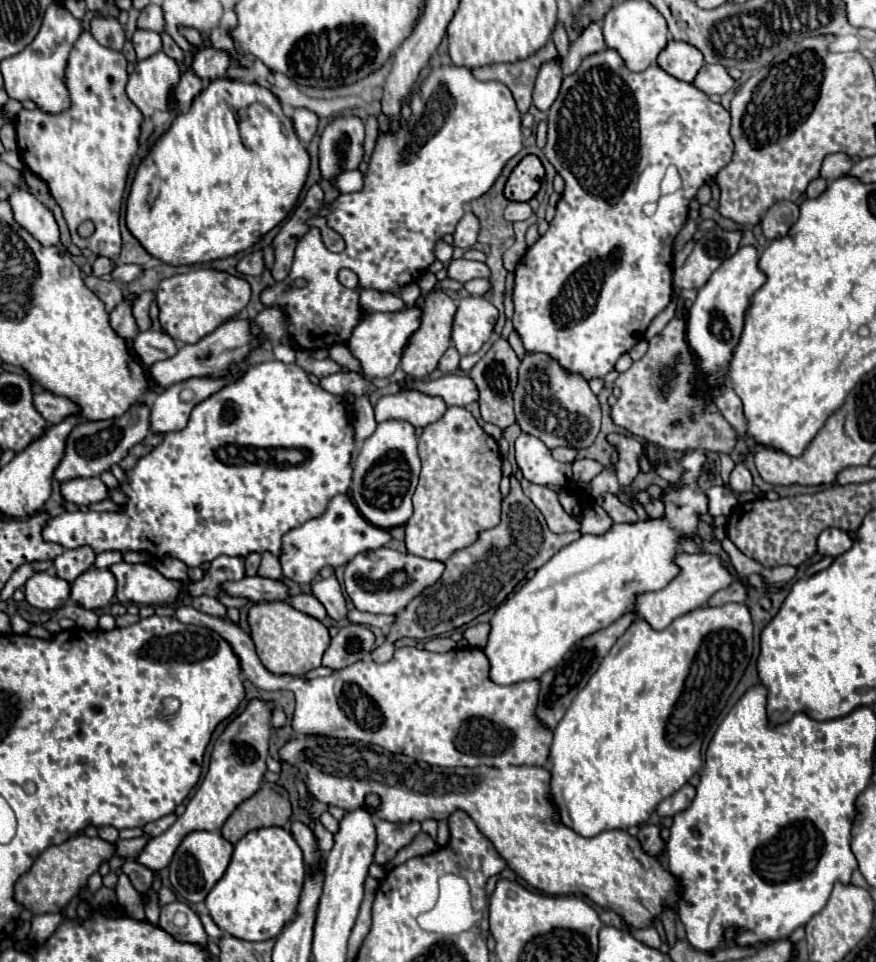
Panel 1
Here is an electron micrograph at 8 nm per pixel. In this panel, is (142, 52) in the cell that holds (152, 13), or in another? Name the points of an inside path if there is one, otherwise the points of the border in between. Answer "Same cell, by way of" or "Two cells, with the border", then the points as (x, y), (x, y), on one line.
Two cells, with the border (136, 28), (140, 30), (158, 32), (158, 34), (161, 35)

